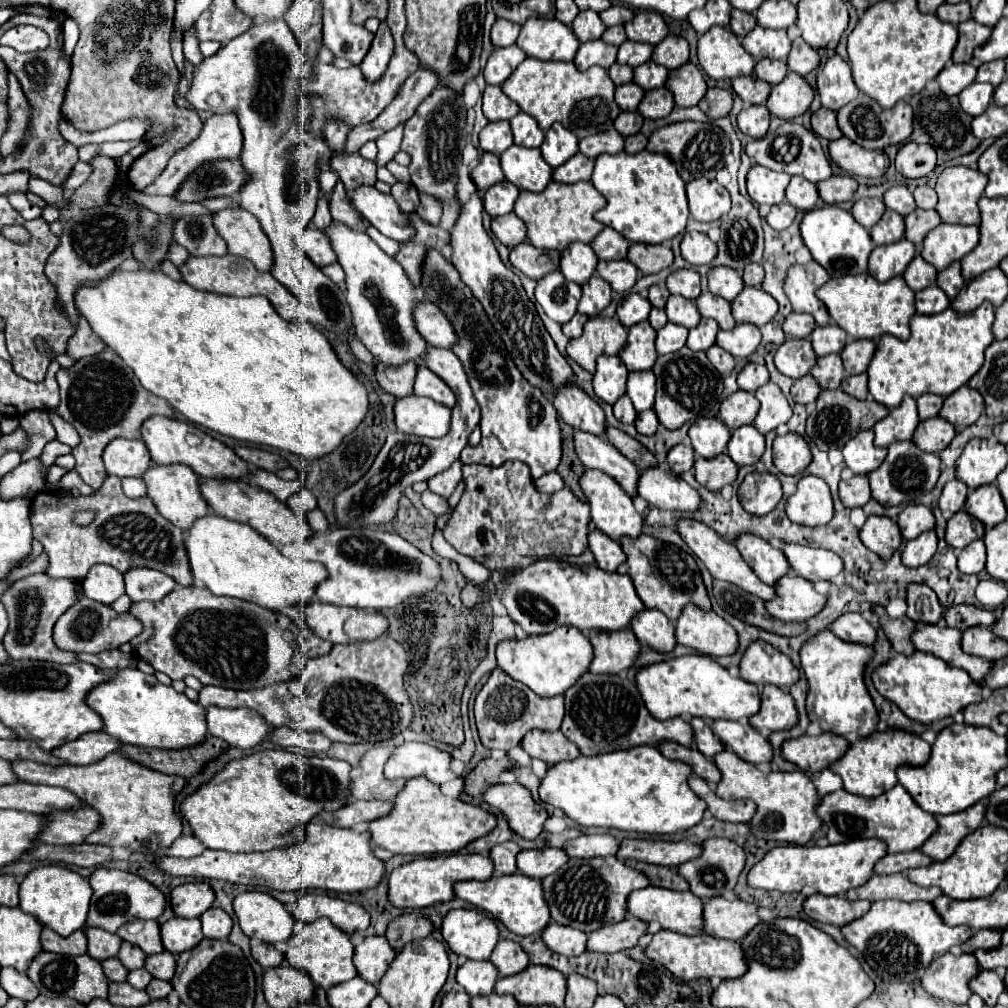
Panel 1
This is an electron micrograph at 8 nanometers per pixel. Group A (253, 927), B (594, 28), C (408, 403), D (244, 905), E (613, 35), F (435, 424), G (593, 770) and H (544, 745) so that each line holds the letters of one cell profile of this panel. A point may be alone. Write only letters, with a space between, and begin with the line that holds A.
A D
B
C F
E
G
H

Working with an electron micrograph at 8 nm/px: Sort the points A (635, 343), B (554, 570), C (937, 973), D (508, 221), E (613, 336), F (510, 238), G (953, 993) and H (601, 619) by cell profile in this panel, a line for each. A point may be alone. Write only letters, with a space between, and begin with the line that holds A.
A
B H
C G
D F
E

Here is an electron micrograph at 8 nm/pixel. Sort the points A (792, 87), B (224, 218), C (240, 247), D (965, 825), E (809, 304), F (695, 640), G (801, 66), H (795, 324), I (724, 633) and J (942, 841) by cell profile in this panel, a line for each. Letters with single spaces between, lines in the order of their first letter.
A
B C
D J
E
F I
G
H

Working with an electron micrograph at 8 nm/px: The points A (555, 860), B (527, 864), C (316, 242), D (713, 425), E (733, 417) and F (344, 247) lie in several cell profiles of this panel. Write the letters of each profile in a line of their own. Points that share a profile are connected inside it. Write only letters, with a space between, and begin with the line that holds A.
A B
C
D
E
F

